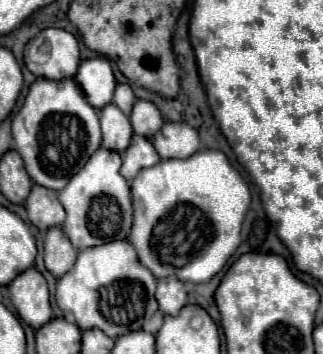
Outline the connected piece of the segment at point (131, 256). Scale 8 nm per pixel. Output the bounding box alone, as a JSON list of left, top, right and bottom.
[55,240,159,338]

